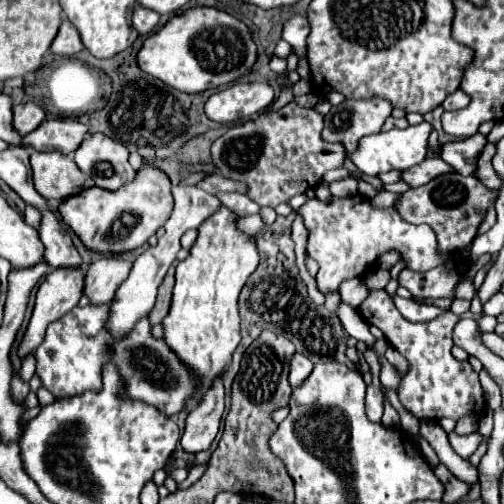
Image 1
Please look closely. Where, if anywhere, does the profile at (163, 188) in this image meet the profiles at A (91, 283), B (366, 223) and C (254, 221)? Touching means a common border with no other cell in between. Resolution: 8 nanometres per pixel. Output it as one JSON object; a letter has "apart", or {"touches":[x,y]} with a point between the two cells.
{"A":{"touches":[112,254]},"B":"apart","C":"apart"}

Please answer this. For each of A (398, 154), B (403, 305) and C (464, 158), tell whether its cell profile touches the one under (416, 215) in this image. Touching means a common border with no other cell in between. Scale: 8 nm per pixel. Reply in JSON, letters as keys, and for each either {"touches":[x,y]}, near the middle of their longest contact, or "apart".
{"A":"apart","B":"apart","C":{"touches":[461,174]}}

